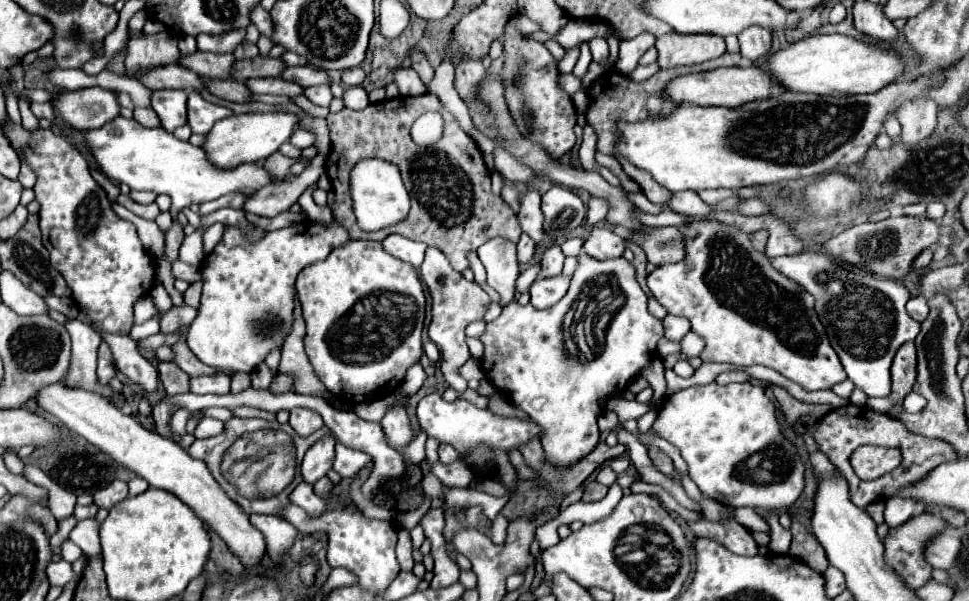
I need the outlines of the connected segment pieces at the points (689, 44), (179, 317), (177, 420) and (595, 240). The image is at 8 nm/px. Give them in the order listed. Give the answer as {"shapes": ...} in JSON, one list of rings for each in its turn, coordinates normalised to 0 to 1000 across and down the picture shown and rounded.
{"shapes":[[[[690,55],[678,65],[676,72],[680,85],[680,111],[699,111],[699,108],[713,108],[738,98],[748,88],[748,65],[730,58],[730,55]]],[[[195,507],[176,511],[176,517],[172,517],[172,521],[168,524],[166,551],[168,551],[168,554],[185,554],[187,544],[193,544],[201,527],[203,527],[203,514],[199,514],[199,511],[195,511]]],[[[185,681],[181,691],[179,691],[179,697],[174,700],[174,707],[176,707],[176,720],[179,724],[191,724],[191,707],[193,707],[193,700],[199,694],[199,687],[197,684],[193,684],[193,681]]],[[[614,378],[602,408],[602,418],[614,431],[641,428],[645,418],[645,398],[635,391],[626,378]]]]}

